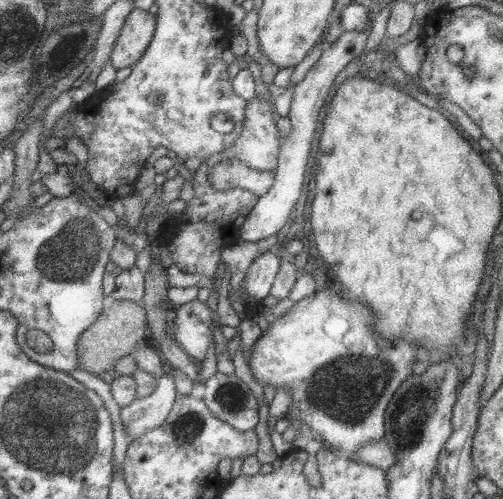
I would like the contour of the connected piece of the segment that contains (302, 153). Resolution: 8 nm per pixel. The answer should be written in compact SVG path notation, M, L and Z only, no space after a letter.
M372 21L370 22L370 27L367 30L352 30L343 33L339 40L333 44L329 44L327 49L323 50L323 54L321 58L311 67L311 70L307 73L307 76L301 80L301 82L297 83L293 88L293 97L292 103L290 107L290 112L288 113L288 118L291 121L291 130L290 135L286 141L282 142L280 145L280 153L278 155L278 165L276 168L275 181L271 186L271 189L264 193L260 198L258 198L257 203L253 206L253 209L247 215L247 219L245 219L245 223L243 223L243 227L241 227L241 239L257 243L257 241L261 241L263 239L267 239L271 237L271 235L275 235L279 233L279 230L285 223L287 223L287 219L289 219L289 214L292 209L295 207L295 203L297 203L297 199L301 197L301 191L303 191L303 183L305 183L305 171L307 169L307 163L309 163L309 155L311 155L310 151L313 147L313 140L315 139L315 133L317 133L317 129L321 127L319 111L321 111L321 107L325 105L327 99L331 99L331 95L333 92L333 84L335 83L335 79L339 76L339 73L343 71L343 69L355 58L359 55L362 55L367 44L371 28Z

